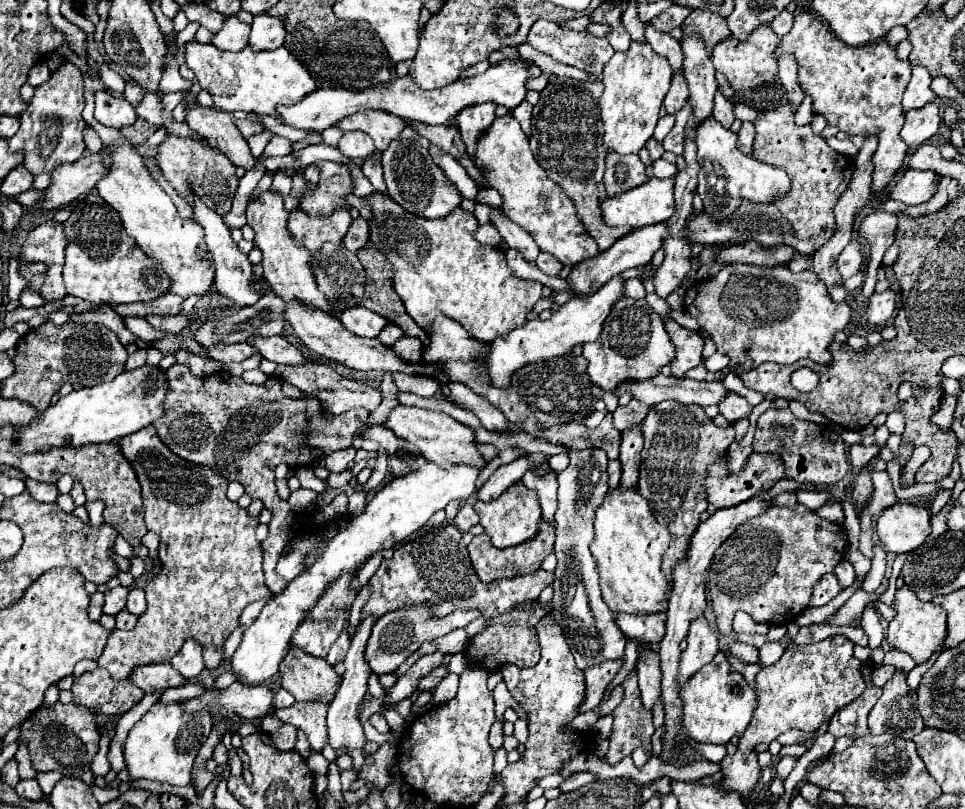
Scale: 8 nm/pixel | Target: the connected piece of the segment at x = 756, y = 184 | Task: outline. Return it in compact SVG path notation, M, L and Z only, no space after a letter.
M713 116L705 122L701 122L701 126L697 126L695 144L697 144L697 162L701 166L697 192L703 200L705 212L709 212L709 216L713 216L717 220L729 218L733 214L733 210L741 204L739 198L769 204L769 202L773 202L773 198L779 192L789 190L789 176L785 174L785 170L767 166L767 164L759 162L757 158L745 156L737 148L737 140L739 140L737 134L723 128Z

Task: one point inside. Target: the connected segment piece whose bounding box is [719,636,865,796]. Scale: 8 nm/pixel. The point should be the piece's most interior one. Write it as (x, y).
(807, 686)

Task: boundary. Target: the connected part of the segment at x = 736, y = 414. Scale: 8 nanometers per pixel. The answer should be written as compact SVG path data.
M737 392L725 394L725 398L717 404L717 408L719 408L719 412L721 412L727 420L731 420L731 422L737 422L739 418L751 414L751 406L749 406L747 400L745 400L743 396L739 396Z

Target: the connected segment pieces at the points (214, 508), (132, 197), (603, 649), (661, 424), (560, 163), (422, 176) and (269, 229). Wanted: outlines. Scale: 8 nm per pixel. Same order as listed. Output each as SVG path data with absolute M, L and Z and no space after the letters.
M147 426L137 434L129 434L129 438L119 440L119 448L123 456L133 466L141 490L143 490L143 506L145 506L145 524L147 530L159 530L159 560L161 574L157 574L147 586L147 610L141 614L137 626L133 630L113 630L109 642L99 656L99 668L105 668L113 680L127 680L131 672L139 666L167 662L177 654L183 646L185 638L197 638L201 644L219 644L237 628L237 618L247 606L255 601L269 602L273 596L265 586L263 572L263 554L261 546L255 538L255 528L259 524L257 518L247 514L247 508L241 508L237 502L227 498L229 480L207 466L197 466L193 462L185 462L177 458L163 442L157 438L157 430Z
M117 140L110 145L103 145L103 150L111 150L111 170L105 178L97 182L99 196L113 206L123 220L123 228L135 242L151 256L171 280L169 294L181 298L189 296L211 296L213 286L213 268L207 252L201 252L197 244L205 236L205 228L195 220L185 220L177 214L177 206L161 190L161 186L151 178L143 163L143 158L128 142Z
M585 448L569 452L571 464L559 472L559 508L555 512L555 580L553 580L553 610L551 618L561 626L571 654L579 668L589 668L601 660L623 656L625 634L615 624L613 612L605 606L599 590L597 562L589 550L593 540L593 518L597 506L609 488L607 484L607 454L601 448Z
M673 400L653 406L641 428L643 428L645 448L643 448L643 460L641 460L641 468L639 468L639 484L637 486L639 486L641 496L649 502L649 508L651 508L655 520L659 524L667 526L667 530L671 532L671 544L663 556L663 574L669 576L669 580L673 582L673 566L677 566L677 562L681 558L685 558L685 550L689 548L689 538L693 538L693 530L697 530L697 526L701 522L701 514L707 510L707 496L703 490L703 478L707 474L707 466L713 464L717 460L717 456L721 456L729 448L729 444L735 440L735 428L733 426L719 428L703 412L701 406L695 406L695 404L685 406L685 404L673 402Z
M555 76L555 82L549 82L543 90L541 90L541 98L537 102L537 106L533 106L533 118L531 118L531 150L533 156L537 158L537 162L545 168L545 172L549 174L549 178L553 182L557 182L565 194L569 194L569 198L573 200L575 208L577 208L577 218L583 222L585 230L595 238L599 250L607 250L617 238L621 238L619 230L613 230L609 226L605 226L603 218L601 218L601 208L599 202L601 198L605 198L605 188L603 188L603 172L605 172L605 156L607 150L601 142L601 110L597 110L597 102L601 98L601 80L573 80L567 76Z
M407 124L405 130L401 132L401 138L393 140L389 148L381 152L381 162L383 162L383 174L385 174L389 196L397 204L401 204L407 212L433 220L433 218L447 216L461 202L461 194L445 178L441 168L433 162L429 154L429 146L431 142L423 138L411 124Z
M267 190L267 192L261 192L257 198L249 198L247 224L255 230L255 244L263 252L263 262L261 262L263 274L273 286L273 292L279 294L281 298L287 298L287 300L297 298L297 300L303 300L305 304L311 304L315 308L329 312L331 306L327 304L325 294L317 290L313 272L309 268L311 254L309 250L301 250L301 246L293 242L293 236L289 234L289 228L287 228L287 220L289 220L289 212L285 210L283 196L279 192Z

